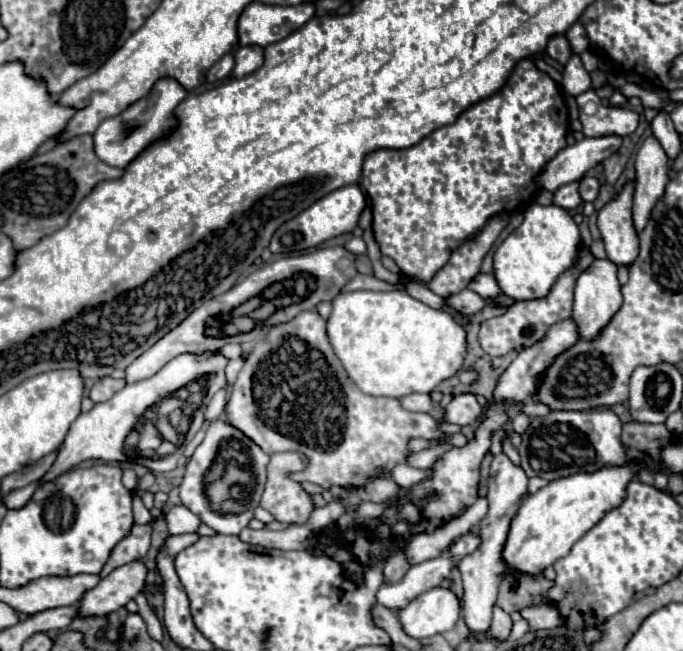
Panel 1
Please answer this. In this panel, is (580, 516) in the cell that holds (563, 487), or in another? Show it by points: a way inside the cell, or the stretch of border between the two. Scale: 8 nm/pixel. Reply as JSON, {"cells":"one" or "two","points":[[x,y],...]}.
{"cells":"one","points":[[560,511]]}

